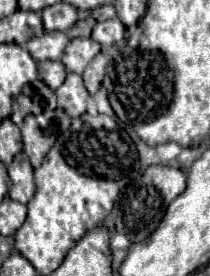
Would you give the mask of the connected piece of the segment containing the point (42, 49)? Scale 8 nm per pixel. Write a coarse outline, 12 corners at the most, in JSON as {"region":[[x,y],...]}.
{"region":[[44,32],[26,50],[38,62],[60,60],[66,32]]}

